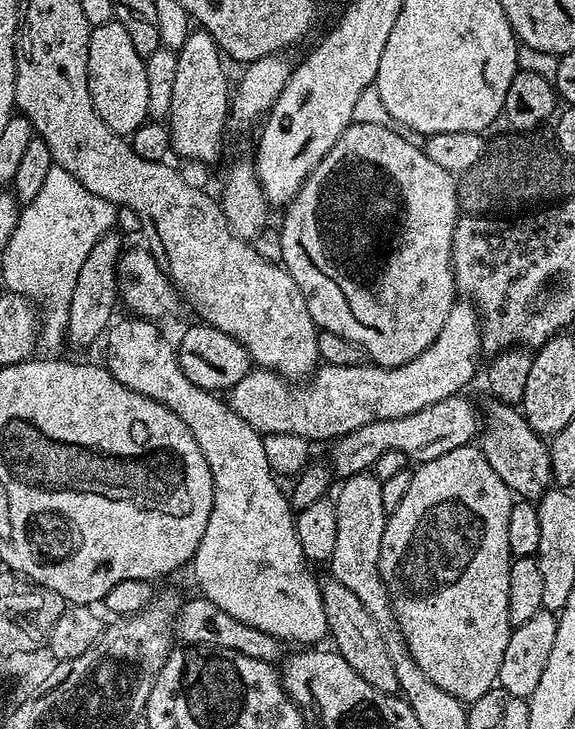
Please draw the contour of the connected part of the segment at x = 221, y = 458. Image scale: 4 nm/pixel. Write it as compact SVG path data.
M128 318L132 320L117 319L115 323L109 327L106 333L106 341L108 340L108 361L106 367L110 374L114 374L114 378L118 378L118 382L122 382L122 386L126 386L130 390L134 390L138 394L142 394L146 398L156 400L159 404L165 404L170 410L174 410L174 414L178 414L178 418L182 418L182 422L186 422L186 430L190 430L190 434L194 434L194 442L198 442L198 450L202 450L202 458L206 458L206 466L210 466L210 474L212 475L212 489L214 490L214 502L210 510L210 522L206 522L206 534L202 534L202 542L198 542L198 550L192 555L190 561L190 569L196 575L196 584L200 587L199 595L205 600L214 602L214 606L218 606L218 610L226 610L226 614L233 615L238 618L238 622L246 622L246 626L254 626L258 630L262 630L266 634L275 636L281 642L293 640L296 646L316 646L320 639L328 636L328 623L326 622L326 610L322 606L322 594L320 593L320 585L318 583L317 573L312 573L310 569L310 561L302 554L302 542L298 542L298 534L296 533L296 518L292 510L289 497L280 489L281 482L274 475L269 462L266 460L265 447L263 446L264 436L254 429L242 419L231 406L231 403L223 395L215 392L208 392L202 386L194 386L194 382L190 382L190 378L186 378L186 374L182 374L182 366L180 365L180 357L177 349L160 333L161 325L159 323L146 320L143 318Z

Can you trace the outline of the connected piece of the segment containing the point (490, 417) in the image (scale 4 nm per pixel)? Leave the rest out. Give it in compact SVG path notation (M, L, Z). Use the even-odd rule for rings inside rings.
M488 398L484 408L482 404L482 431L478 436L478 447L483 452L486 462L490 462L494 474L498 474L498 478L502 478L502 482L506 482L508 489L517 497L539 498L553 483L549 445L545 437L539 436L524 421L524 413L519 407Z

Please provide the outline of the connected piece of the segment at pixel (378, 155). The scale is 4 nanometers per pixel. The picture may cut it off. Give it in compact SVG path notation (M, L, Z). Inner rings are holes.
M351 123L348 129L334 142L334 146L314 166L314 170L306 178L306 182L298 190L298 194L283 209L284 221L278 224L282 238L282 263L288 269L298 290L302 290L302 298L306 298L306 310L310 310L310 318L317 329L334 334L342 334L342 338L350 338L350 342L363 348L367 359L381 368L397 368L422 354L434 338L446 326L446 318L457 303L458 289L452 273L452 243L456 222L460 219L460 203L456 197L457 177L451 172L442 170L432 161L419 144L406 142L406 138L398 138L394 130L386 126L370 126L369 124Z

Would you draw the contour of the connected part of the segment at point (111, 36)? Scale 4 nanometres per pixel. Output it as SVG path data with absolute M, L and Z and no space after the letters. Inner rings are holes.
M116 19L95 25L88 34L88 89L98 110L98 118L114 130L114 134L131 137L149 119L148 83L146 82L145 57L134 50L126 26Z

